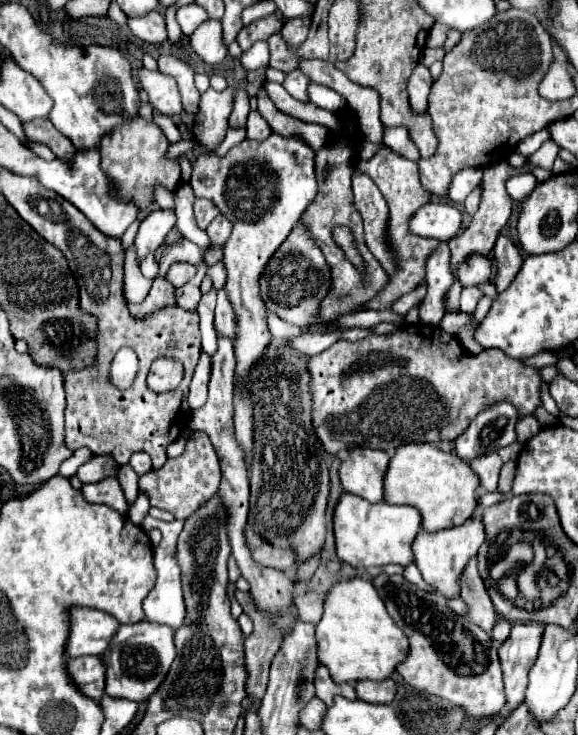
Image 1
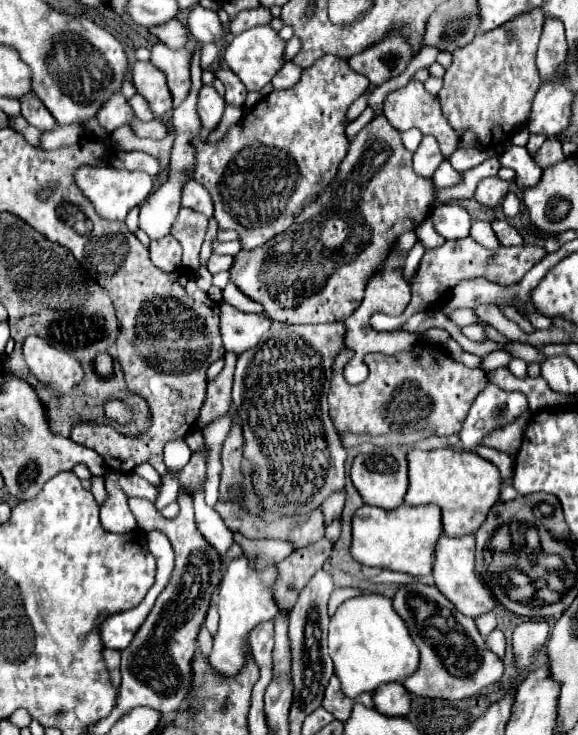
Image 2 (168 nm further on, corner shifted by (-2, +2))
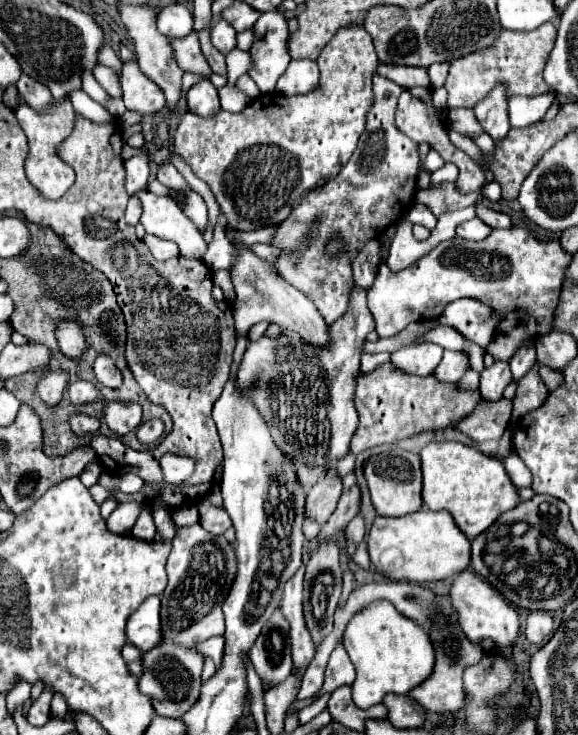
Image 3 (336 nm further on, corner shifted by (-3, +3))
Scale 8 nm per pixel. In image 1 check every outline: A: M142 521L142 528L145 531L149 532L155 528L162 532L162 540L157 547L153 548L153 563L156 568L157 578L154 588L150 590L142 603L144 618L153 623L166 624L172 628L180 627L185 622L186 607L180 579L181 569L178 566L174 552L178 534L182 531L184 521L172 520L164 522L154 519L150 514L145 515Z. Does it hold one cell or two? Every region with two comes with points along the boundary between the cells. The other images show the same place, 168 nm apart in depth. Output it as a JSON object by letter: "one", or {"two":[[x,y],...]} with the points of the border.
{"A":"one"}

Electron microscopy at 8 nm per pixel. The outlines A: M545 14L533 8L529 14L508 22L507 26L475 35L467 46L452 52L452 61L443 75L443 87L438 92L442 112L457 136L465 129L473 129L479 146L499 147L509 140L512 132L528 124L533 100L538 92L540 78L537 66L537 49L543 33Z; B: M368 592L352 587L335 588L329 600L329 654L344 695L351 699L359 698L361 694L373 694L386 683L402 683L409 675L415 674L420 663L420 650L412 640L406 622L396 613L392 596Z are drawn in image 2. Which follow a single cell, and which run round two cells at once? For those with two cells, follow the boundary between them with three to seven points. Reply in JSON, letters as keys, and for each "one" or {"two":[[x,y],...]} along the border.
{"A":"one","B":{"two":[[362,592],[344,600],[331,616]]}}

